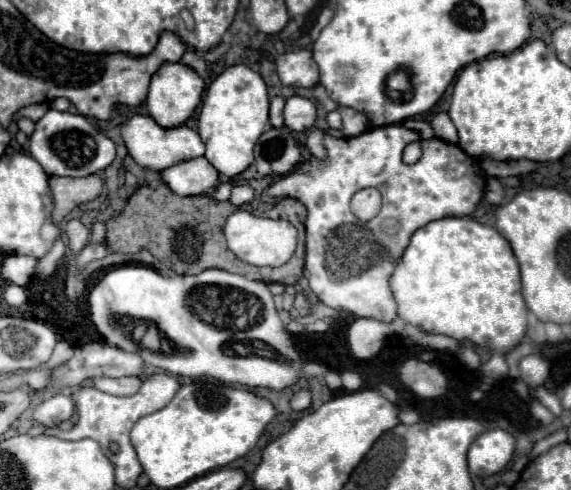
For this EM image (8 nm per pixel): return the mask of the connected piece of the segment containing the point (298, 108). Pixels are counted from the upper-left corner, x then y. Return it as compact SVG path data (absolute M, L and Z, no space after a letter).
M293 95L285 101L285 109L283 109L283 117L285 117L285 127L289 131L309 131L313 127L317 109L313 105L313 101Z

